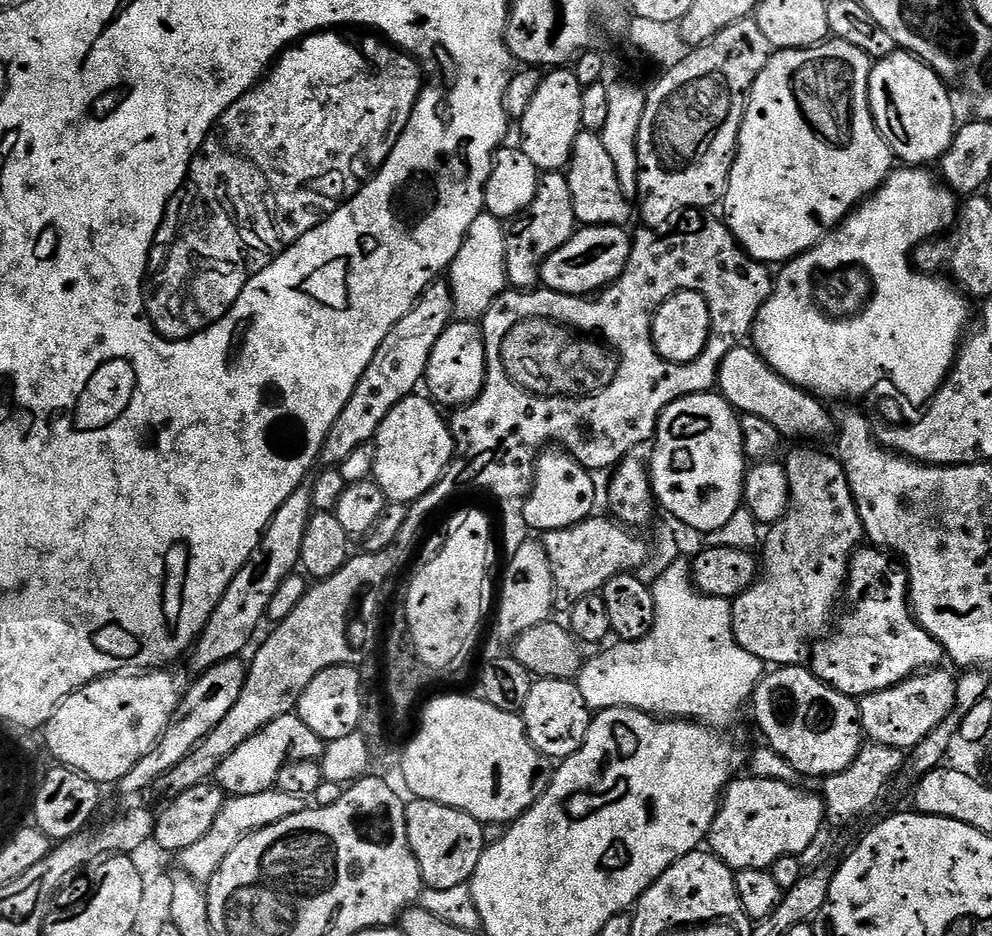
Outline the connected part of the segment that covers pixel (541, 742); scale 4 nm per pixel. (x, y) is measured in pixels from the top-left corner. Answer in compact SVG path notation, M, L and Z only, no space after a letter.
M537 679L533 683L530 694L526 698L526 706L522 713L524 729L528 735L528 740L532 743L541 756L551 758L556 762L565 760L572 756L582 746L582 742L588 733L588 727L592 725L593 709L586 706L586 698L582 698L582 690L572 680L546 680Z

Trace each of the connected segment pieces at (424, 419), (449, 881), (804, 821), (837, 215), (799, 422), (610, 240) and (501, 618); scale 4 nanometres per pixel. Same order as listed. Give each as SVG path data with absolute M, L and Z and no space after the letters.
M413 394L407 396L402 402L398 402L386 414L382 426L378 426L374 441L374 466L372 476L378 486L382 486L382 494L393 504L411 505L412 501L422 498L444 477L448 471L448 465L456 454L456 447L452 441L452 430L447 419L442 417L441 409L427 395Z
M409 799L404 806L408 845L418 864L424 888L449 890L467 885L482 858L486 841L485 825L457 808L429 800Z
M733 779L725 788L706 841L712 855L727 868L768 870L778 858L801 856L806 846L821 837L820 827L826 824L826 817L824 802L819 795L811 796L796 784L777 780L740 779Z
M829 38L822 44L815 44L813 48L781 48L773 51L772 57L768 59L766 66L752 83L744 105L744 117L740 123L740 137L736 143L736 161L732 164L728 189L722 201L722 209L724 208L722 219L731 230L732 237L753 260L769 266L783 266L802 253L809 252L825 236L835 232L840 223L856 211L857 207L884 183L889 172L893 171L892 151L876 128L868 101L868 79L872 73L872 65L873 61L862 50L858 50L858 46L850 46L850 42Z
M751 347L735 348L723 359L717 389L741 415L748 413L765 419L787 441L816 442L816 439L835 431L835 419L831 411L828 412L824 408L826 406L812 393L782 379Z
M593 224L581 227L566 242L566 246L558 246L550 258L546 258L540 267L540 284L550 289L551 292L561 292L571 296L590 296L613 284L620 279L626 270L626 262L630 258L632 249L632 236L624 233L625 229L618 224Z
M528 538L508 557L508 565L504 568L504 581L500 584L500 605L496 608L496 632L507 642L514 642L526 630L534 630L534 626L549 623L554 612L552 594L552 571L546 558L543 543Z

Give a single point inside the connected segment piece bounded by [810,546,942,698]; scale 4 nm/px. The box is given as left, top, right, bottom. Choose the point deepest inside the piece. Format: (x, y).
(878, 643)

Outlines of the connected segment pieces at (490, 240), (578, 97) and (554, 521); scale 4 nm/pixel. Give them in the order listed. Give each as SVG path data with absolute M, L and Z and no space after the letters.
M483 211L478 218L474 218L450 269L452 303L459 319L479 321L486 314L490 302L494 302L494 298L505 291L508 284L505 231L505 225L500 219L488 212Z
M567 67L549 71L541 79L538 94L527 108L526 114L519 117L520 140L518 147L524 151L526 158L534 162L541 173L564 172L572 160L574 142L582 131L582 94L584 87L578 82L575 71Z
M544 450L536 457L536 476L524 503L525 522L533 533L543 534L578 526L597 511L596 480L589 469L563 450Z

